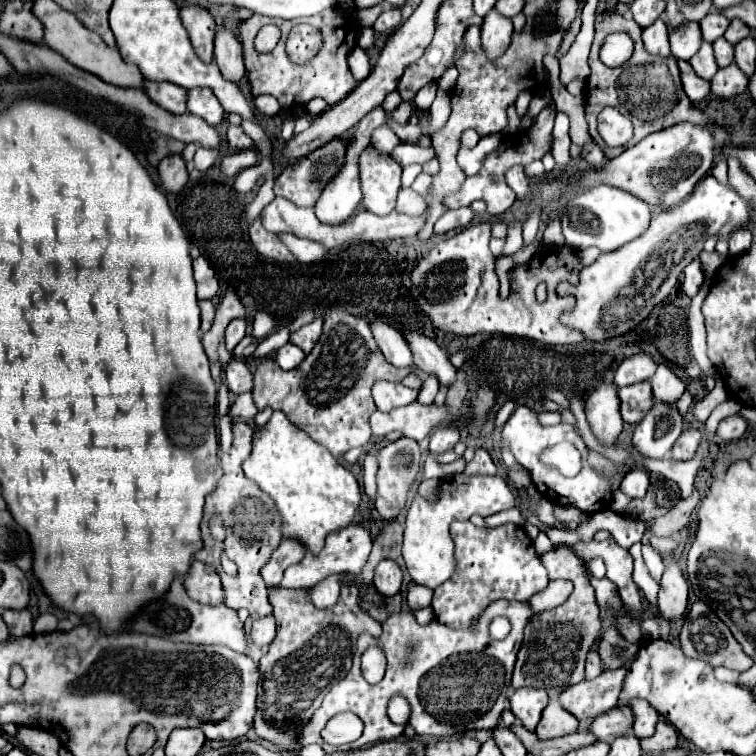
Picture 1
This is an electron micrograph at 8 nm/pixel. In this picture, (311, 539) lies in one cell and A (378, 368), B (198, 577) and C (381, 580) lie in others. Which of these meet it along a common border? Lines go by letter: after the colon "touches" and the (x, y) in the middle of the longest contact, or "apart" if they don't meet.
A: touches (308, 434)
B: apart
C: apart

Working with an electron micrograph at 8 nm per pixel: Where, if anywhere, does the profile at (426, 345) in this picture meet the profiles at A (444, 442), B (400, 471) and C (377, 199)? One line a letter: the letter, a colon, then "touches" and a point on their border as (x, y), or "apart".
A: apart
B: apart
C: apart

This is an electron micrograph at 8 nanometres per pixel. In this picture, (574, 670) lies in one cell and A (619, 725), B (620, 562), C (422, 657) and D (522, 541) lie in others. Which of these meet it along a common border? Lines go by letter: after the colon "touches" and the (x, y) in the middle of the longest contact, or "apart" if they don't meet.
A: apart
B: touches (577, 556)
C: touches (518, 650)
D: touches (545, 568)

